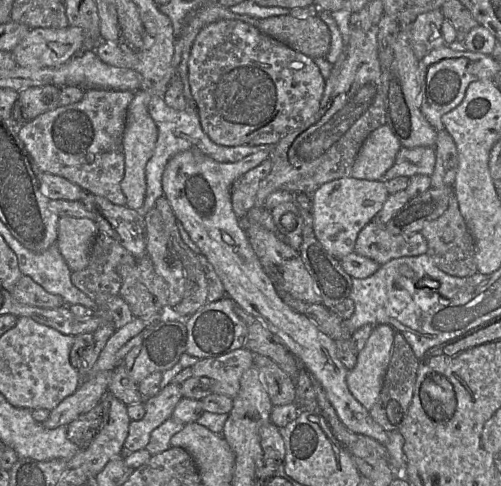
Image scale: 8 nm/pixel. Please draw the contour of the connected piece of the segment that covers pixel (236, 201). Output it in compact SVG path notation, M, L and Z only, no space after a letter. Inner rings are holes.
M267 158L258 166L239 176L231 186L231 204L239 220L244 218L255 205L256 194L261 181L271 171L271 159Z

